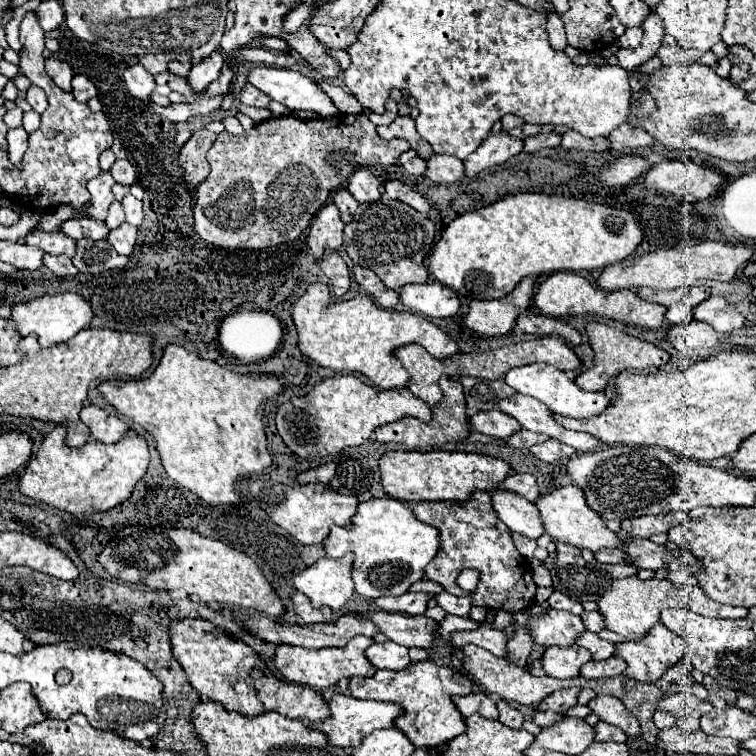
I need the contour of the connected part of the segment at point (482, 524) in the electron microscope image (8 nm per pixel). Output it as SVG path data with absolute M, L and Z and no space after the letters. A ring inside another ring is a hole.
M475 492L473 500L463 504L463 508L455 508L455 504L413 504L413 512L419 520L439 528L441 532L439 556L435 556L427 568L429 580L439 582L455 596L473 596L473 606L517 614L525 612L533 604L537 586L529 570L531 562L517 552L509 528L493 508L491 494ZM467 568L479 570L479 584L473 592L467 592L457 584L457 576Z

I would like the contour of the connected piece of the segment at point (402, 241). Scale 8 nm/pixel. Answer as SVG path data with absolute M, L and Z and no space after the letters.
M377 200L371 204L359 204L353 220L345 226L343 244L349 258L373 270L387 288L399 290L405 284L425 284L429 274L425 268L425 258L431 254L435 244L437 228L427 214L399 200Z

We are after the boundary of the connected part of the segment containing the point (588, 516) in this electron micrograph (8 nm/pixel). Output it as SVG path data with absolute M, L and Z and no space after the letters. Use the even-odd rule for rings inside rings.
M565 486L557 488L547 496L541 496L537 502L537 508L545 522L545 532L557 540L557 542L569 542L577 548L591 548L593 552L599 552L601 548L623 548L627 538L621 532L613 532L605 526L603 518L587 506L587 500L583 496L583 490L577 486Z

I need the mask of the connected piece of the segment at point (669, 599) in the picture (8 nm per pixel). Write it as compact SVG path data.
M629 576L623 580L615 580L611 584L611 590L599 598L599 610L605 616L605 624L609 630L623 634L627 640L643 640L647 632L659 624L659 614L665 608L685 608L703 616L713 616L713 618L745 618L749 614L747 608L739 606L721 606L713 602L699 584L691 586L673 586L669 580L639 580L637 576Z

